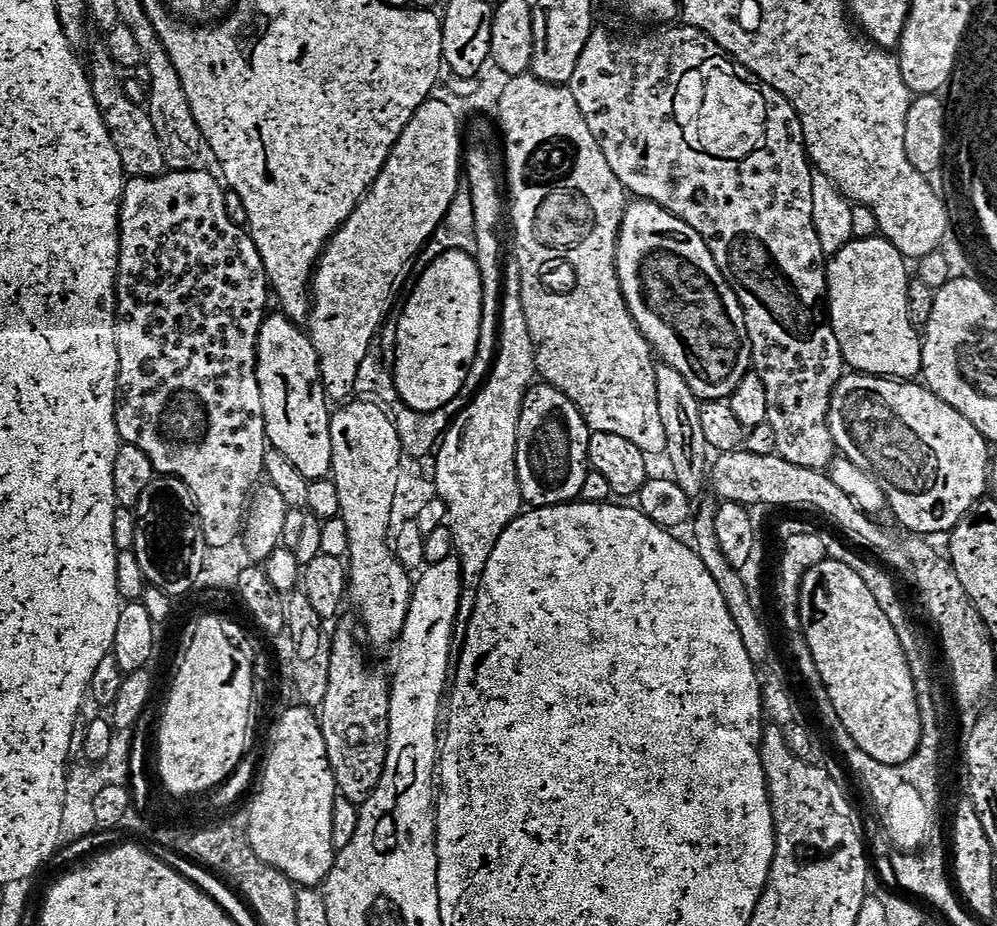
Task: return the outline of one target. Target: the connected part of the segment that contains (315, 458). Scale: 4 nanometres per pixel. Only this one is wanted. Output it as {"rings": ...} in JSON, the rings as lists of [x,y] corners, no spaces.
{"rings":[[[283,314],[269,315],[260,327],[256,343],[256,377],[262,390],[262,410],[266,422],[266,434],[271,447],[277,448],[309,482],[317,482],[332,474],[332,412],[330,401],[324,390],[324,380],[320,377],[320,356],[312,345],[311,335],[304,332],[299,323]]]}

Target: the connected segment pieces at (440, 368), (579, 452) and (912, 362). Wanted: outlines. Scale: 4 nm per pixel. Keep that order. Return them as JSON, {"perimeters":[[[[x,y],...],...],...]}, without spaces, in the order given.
{"perimeters":[[[[441,251],[412,288],[398,322],[394,377],[400,400],[418,412],[447,409],[473,371],[480,345],[484,287],[475,255]]],[[[537,382],[526,394],[520,425],[516,429],[518,482],[525,505],[549,508],[579,501],[586,474],[590,471],[588,447],[592,432],[577,404],[561,388]]],[[[883,235],[865,240],[854,238],[827,261],[828,314],[844,355],[844,363],[853,373],[887,376],[890,380],[905,382],[915,381],[921,375],[924,346],[921,333],[916,333],[912,325],[912,312],[908,309],[908,264],[906,257]]]]}

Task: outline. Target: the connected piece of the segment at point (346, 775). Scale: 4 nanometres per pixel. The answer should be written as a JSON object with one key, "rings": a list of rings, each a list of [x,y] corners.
{"rings":[[[340,632],[336,637],[332,636],[330,645],[332,661],[329,664],[329,685],[325,701],[318,709],[320,729],[326,738],[326,750],[332,763],[332,772],[336,776],[339,795],[360,806],[380,784],[384,773],[380,764],[386,766],[388,761],[388,737],[384,734],[384,688],[390,684],[390,680],[387,675],[379,676],[364,665],[360,648],[350,633]]]}

